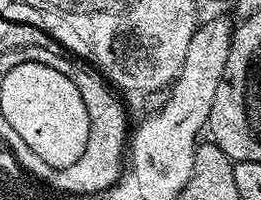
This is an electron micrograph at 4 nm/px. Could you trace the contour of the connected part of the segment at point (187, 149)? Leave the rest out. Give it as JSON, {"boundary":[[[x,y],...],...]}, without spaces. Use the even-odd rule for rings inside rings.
{"boundary":[[[210,17],[207,21],[205,18],[199,24],[192,35],[192,43],[188,43],[188,52],[184,54],[178,76],[169,88],[170,98],[138,130],[133,130],[128,153],[184,153],[184,163],[188,163],[186,155],[194,155],[200,141],[198,132],[207,128],[212,99],[216,99],[216,87],[220,87],[220,79],[224,79],[224,67],[232,47],[236,25],[227,17]]]}

